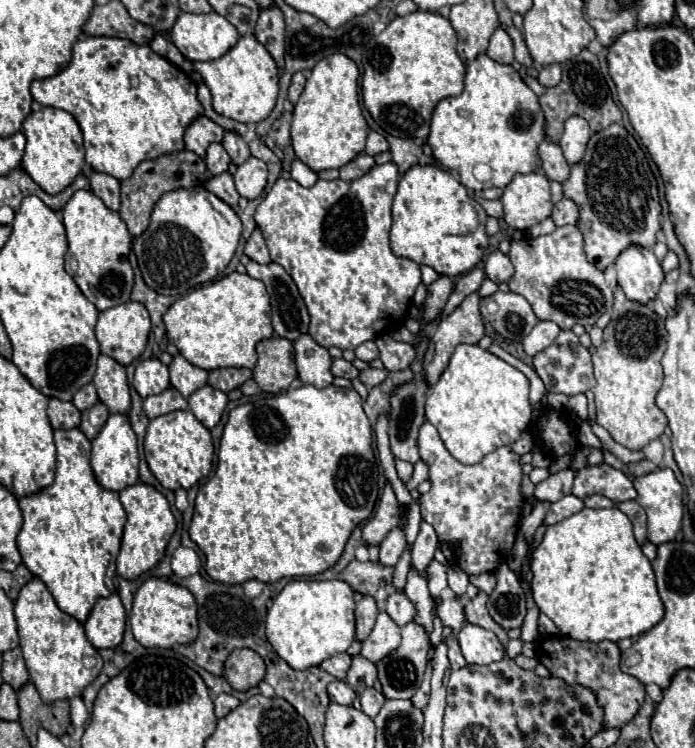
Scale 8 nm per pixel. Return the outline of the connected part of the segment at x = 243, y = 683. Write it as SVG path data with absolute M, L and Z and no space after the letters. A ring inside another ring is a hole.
M233 649L224 664L223 676L235 691L247 691L265 677L265 663L253 649Z

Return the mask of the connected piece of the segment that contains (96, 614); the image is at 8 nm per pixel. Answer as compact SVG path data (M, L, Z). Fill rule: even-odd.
M117 593L99 597L85 621L85 633L95 649L117 647L123 641L125 631L125 609Z

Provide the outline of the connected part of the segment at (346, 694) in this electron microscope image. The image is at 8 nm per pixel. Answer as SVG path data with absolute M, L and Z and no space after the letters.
M333 681L331 685L327 685L327 693L329 693L329 699L339 705L351 705L353 699L357 697L355 691L351 689L351 685L347 685L343 681Z

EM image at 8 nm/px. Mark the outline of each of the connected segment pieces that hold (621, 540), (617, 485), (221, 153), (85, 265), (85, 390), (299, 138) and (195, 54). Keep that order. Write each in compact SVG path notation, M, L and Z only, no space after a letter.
M617 507L581 509L579 513L549 525L543 541L535 547L531 559L531 589L537 607L557 625L557 629L577 641L599 643L603 639L619 641L637 637L655 627L663 619L663 603L657 595L655 573L633 537L633 525Z
M607 463L585 465L583 469L579 469L577 477L575 477L573 493L581 499L585 499L587 495L601 493L601 495L607 495L615 503L637 497L633 481L623 471L619 471Z
M211 143L211 145L207 147L205 163L207 163L207 169L209 169L209 173L211 173L211 175L227 171L229 161L231 161L231 159L229 159L229 155L227 155L227 151L223 149L223 145L221 145L221 143Z
M79 189L63 207L63 225L67 229L68 251L65 269L79 285L83 295L99 309L121 305L133 289L133 269L129 265L131 235L117 211L109 209L93 191Z
M87 383L87 385L83 385L83 387L75 393L73 403L75 403L75 407L77 407L79 411L85 411L85 409L89 409L91 405L95 405L97 399L99 399L99 397L97 397L95 385L93 385L93 383Z
M333 53L331 57L323 57L323 61L313 67L295 105L291 123L293 149L295 155L317 173L325 169L339 169L365 149L369 127L361 113L357 79L359 69L347 55Z
M181 13L171 29L171 41L191 61L219 59L239 39L237 29L219 13Z

